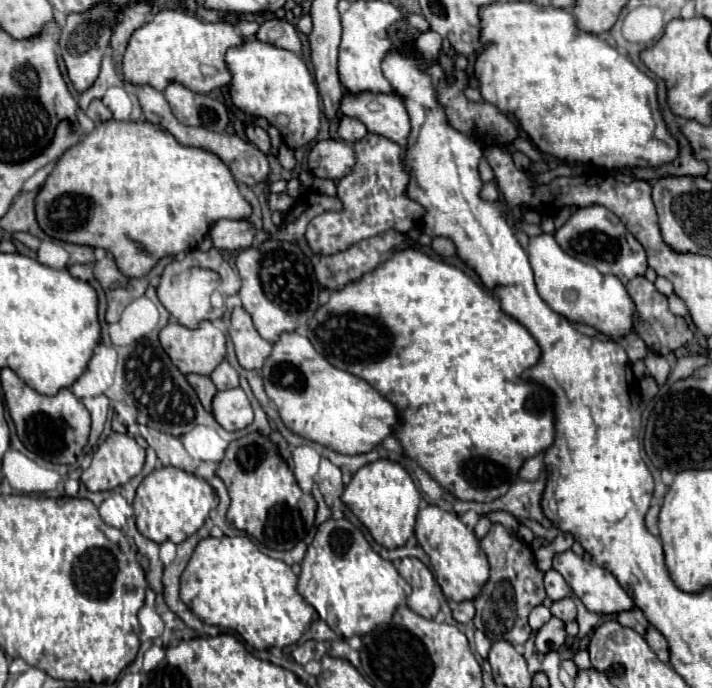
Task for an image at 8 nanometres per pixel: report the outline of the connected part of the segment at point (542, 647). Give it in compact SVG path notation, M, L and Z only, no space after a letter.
M552 617L540 631L536 631L536 639L534 645L536 649L546 655L550 651L558 651L558 647L564 643L566 639L566 631L564 631L564 623L556 617Z

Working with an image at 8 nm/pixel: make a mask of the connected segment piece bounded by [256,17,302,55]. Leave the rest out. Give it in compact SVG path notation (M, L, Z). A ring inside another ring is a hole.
M274 17L270 21L264 21L256 37L260 41L264 41L264 43L272 43L276 47L284 47L284 49L294 51L298 55L302 53L302 43L300 43L298 31L286 19L276 19Z

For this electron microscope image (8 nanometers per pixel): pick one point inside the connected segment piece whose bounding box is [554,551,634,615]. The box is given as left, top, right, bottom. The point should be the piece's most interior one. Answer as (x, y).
(599, 591)

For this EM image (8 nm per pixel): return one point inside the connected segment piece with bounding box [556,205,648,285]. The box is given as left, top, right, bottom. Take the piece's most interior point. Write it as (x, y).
(593, 234)

